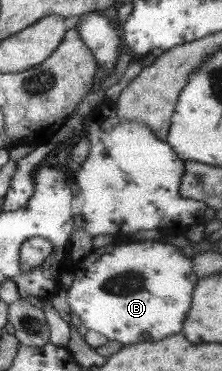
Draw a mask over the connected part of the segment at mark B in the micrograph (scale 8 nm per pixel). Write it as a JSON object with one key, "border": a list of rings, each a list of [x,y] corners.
{"border":[[[148,239],[126,245],[104,245],[78,262],[71,288],[67,290],[67,301],[71,312],[78,315],[87,330],[124,345],[158,341],[182,331],[199,280],[192,256],[187,257],[162,239]]]}

